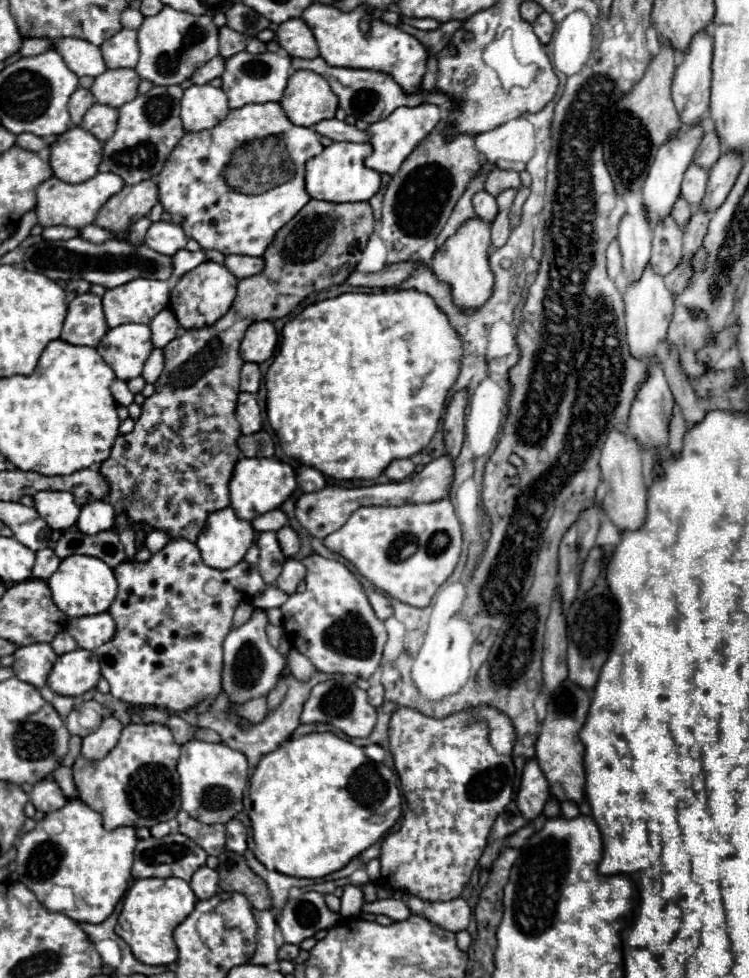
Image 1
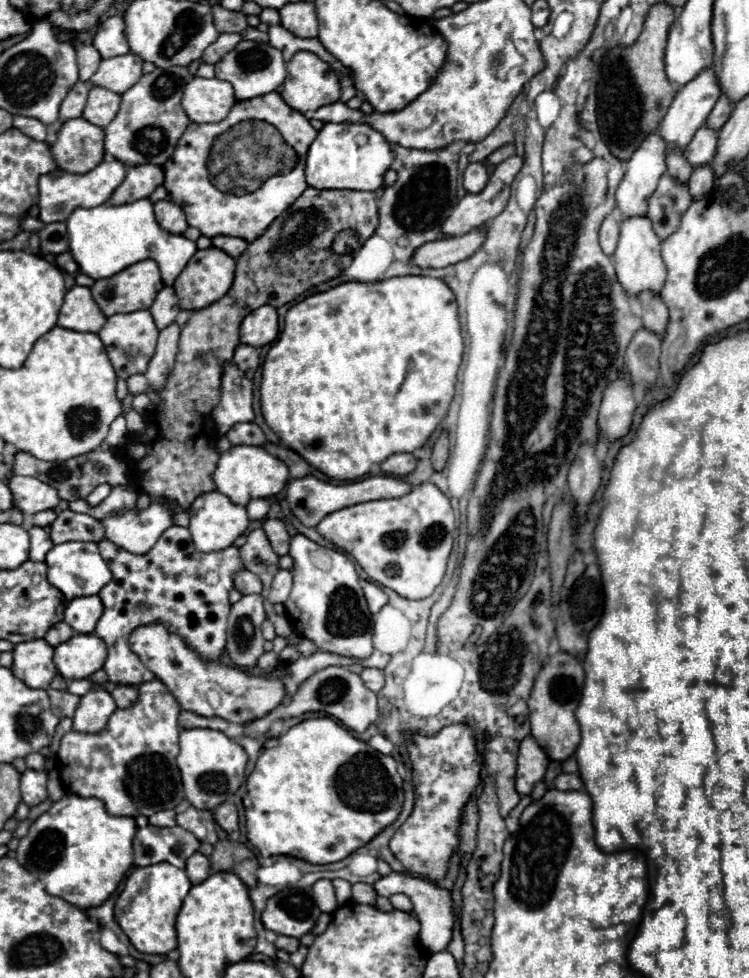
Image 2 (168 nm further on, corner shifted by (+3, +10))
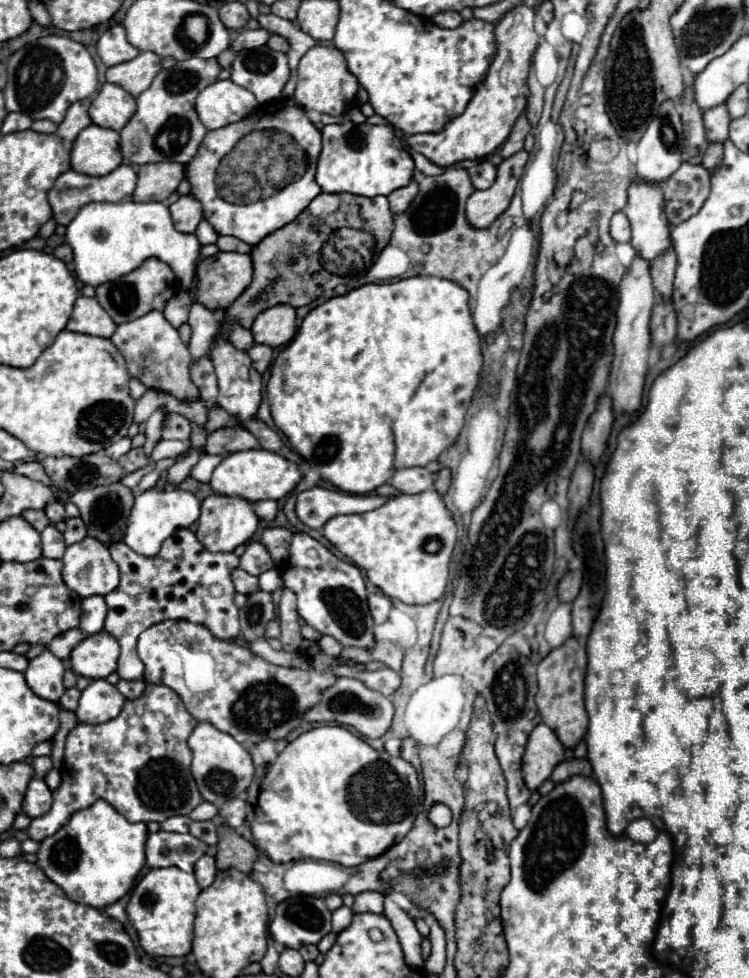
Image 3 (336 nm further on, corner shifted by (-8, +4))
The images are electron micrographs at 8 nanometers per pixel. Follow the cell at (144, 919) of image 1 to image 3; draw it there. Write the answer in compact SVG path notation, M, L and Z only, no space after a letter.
M159 868L149 870L139 884L133 888L127 916L139 934L141 948L151 956L187 956L193 942L193 920L195 920L195 900L201 888L193 874L179 868Z

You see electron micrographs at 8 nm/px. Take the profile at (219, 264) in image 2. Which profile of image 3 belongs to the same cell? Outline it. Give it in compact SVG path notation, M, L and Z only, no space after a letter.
M217 252L197 266L197 300L209 310L229 308L251 284L251 256L241 252Z

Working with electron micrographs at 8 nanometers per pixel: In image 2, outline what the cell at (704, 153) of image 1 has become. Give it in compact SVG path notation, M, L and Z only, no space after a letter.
M720 96L720 100L716 102L714 110L710 112L710 116L706 120L706 126L718 132L726 124L726 120L730 118L730 114L732 114L732 104L726 100L726 96Z

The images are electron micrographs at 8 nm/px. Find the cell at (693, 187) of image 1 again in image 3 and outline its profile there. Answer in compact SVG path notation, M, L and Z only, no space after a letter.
M725 102L719 106L713 106L703 112L703 122L707 130L707 140L709 142L725 142L727 140L727 130L729 130L729 112Z

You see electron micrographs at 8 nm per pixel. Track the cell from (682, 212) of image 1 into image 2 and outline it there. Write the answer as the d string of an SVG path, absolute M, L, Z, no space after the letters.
M680 150L668 154L668 158L666 158L666 176L674 178L680 184L686 184L690 174L692 174L692 166L684 160Z

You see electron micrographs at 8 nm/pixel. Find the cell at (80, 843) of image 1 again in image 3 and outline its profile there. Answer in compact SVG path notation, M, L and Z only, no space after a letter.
M97 800L87 810L69 818L53 836L41 842L37 852L37 866L75 900L95 908L105 908L123 898L135 884L145 866L147 826L143 822L129 822L109 802Z

